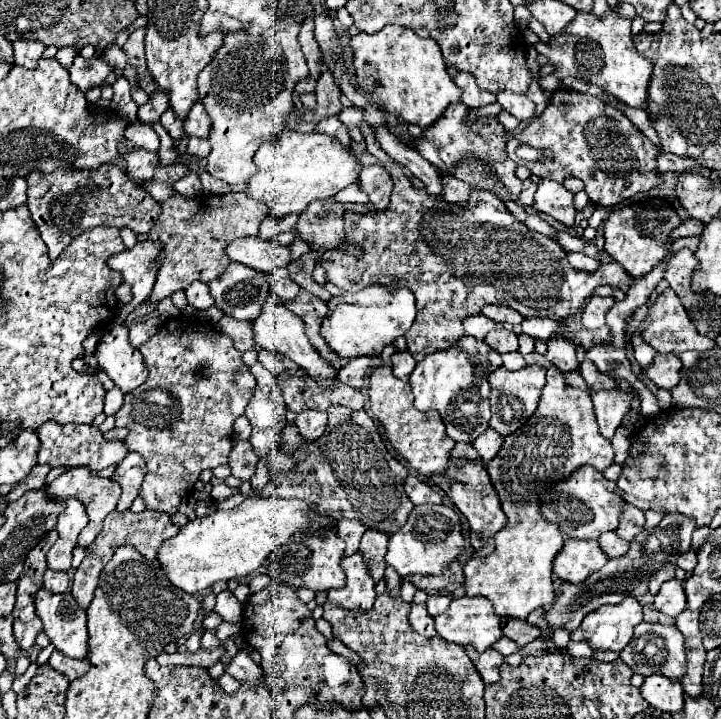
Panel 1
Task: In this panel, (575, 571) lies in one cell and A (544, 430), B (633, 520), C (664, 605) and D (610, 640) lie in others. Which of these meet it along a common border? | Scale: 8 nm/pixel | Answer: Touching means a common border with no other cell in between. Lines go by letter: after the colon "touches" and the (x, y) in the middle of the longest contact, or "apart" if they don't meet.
A: touches (556, 555)
B: apart
C: apart
D: apart

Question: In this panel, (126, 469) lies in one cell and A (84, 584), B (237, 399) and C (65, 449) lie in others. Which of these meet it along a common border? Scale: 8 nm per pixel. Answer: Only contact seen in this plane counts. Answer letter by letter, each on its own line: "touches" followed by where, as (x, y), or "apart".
A: touches (121, 511)
B: touches (144, 465)
C: touches (122, 459)

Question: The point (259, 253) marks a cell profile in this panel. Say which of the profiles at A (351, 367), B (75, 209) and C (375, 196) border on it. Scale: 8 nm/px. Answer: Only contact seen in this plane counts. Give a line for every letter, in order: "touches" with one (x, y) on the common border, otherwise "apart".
A: apart
B: apart
C: apart

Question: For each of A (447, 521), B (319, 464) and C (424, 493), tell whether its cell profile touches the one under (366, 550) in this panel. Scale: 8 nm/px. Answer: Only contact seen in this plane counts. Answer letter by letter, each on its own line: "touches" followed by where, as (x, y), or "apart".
A: touches (387, 550)
B: touches (379, 530)
C: apart

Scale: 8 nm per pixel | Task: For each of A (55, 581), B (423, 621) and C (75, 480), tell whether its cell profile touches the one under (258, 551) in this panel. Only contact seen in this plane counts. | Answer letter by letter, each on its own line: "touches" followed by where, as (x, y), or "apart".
A: apart
B: apart
C: apart

